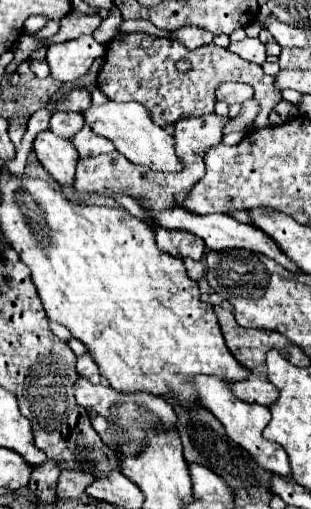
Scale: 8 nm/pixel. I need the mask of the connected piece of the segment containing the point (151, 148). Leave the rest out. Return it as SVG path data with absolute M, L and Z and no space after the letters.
M107 101L103 105L91 103L91 107L81 111L81 115L85 117L85 123L97 135L103 135L109 141L113 141L115 149L121 155L125 155L129 161L133 161L137 165L145 165L145 167L155 169L155 171L165 171L165 173L181 171L181 163L179 163L175 149L173 149L173 145L175 145L173 137L149 119L149 109L143 103L137 103L137 101L129 101L129 103Z

